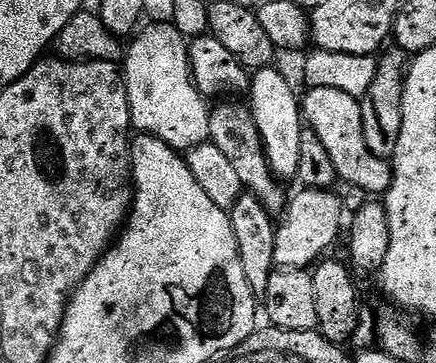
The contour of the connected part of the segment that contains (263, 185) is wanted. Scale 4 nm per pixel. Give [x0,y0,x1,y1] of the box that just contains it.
[210,102,287,213]

